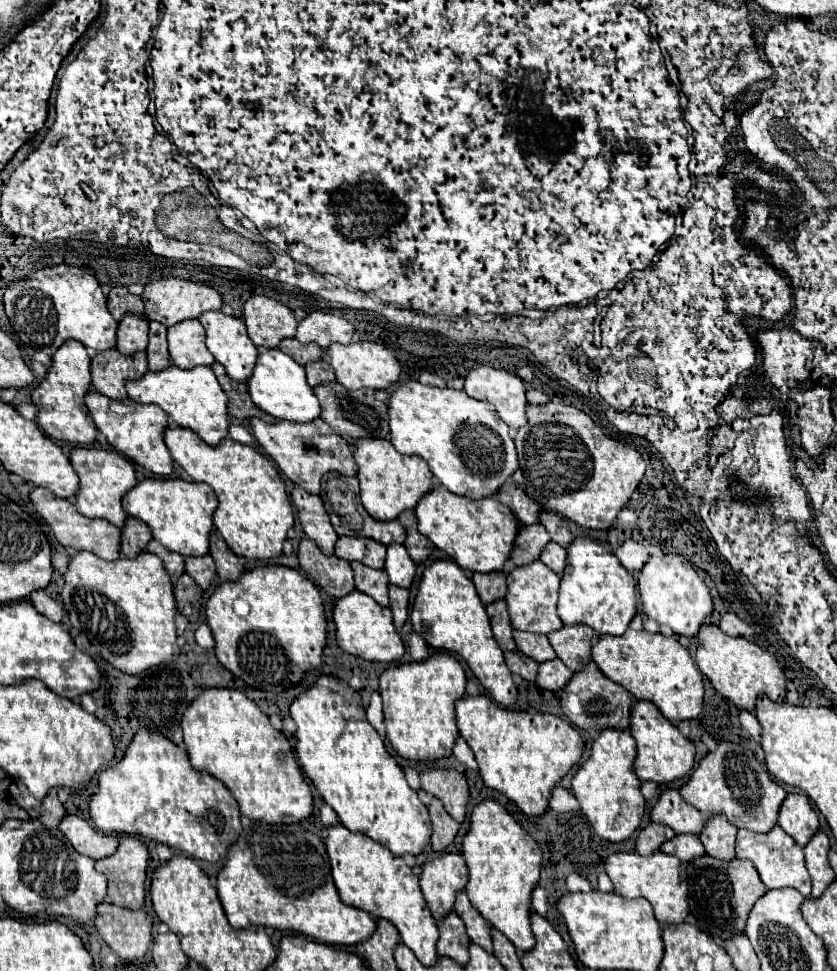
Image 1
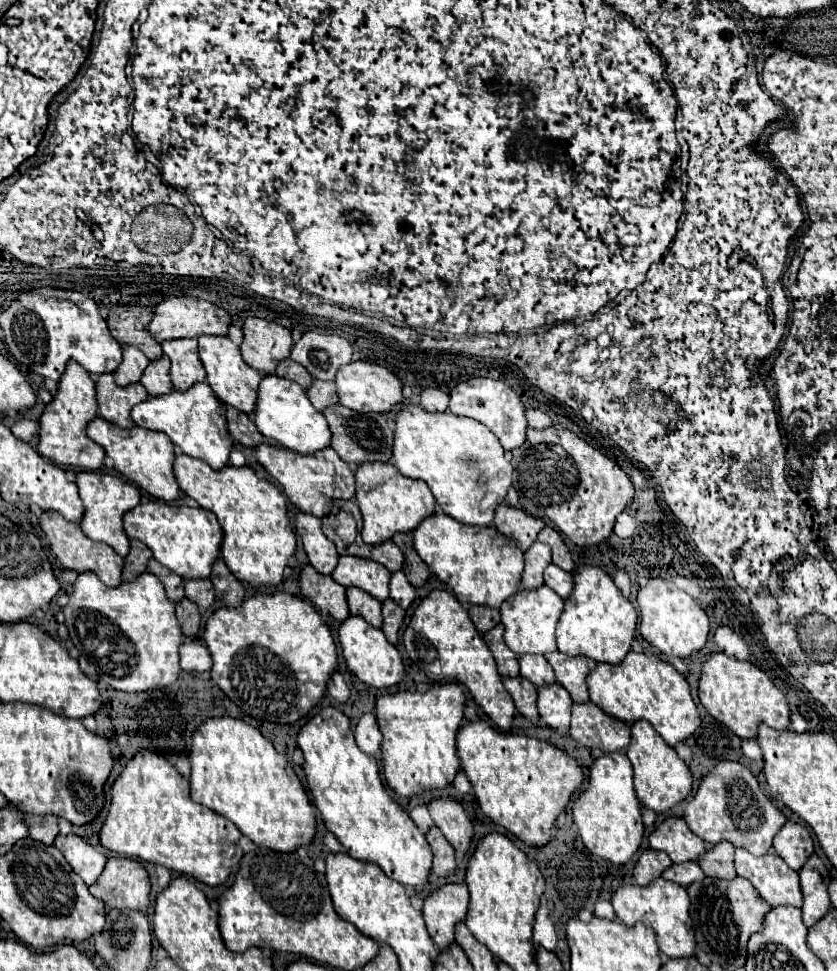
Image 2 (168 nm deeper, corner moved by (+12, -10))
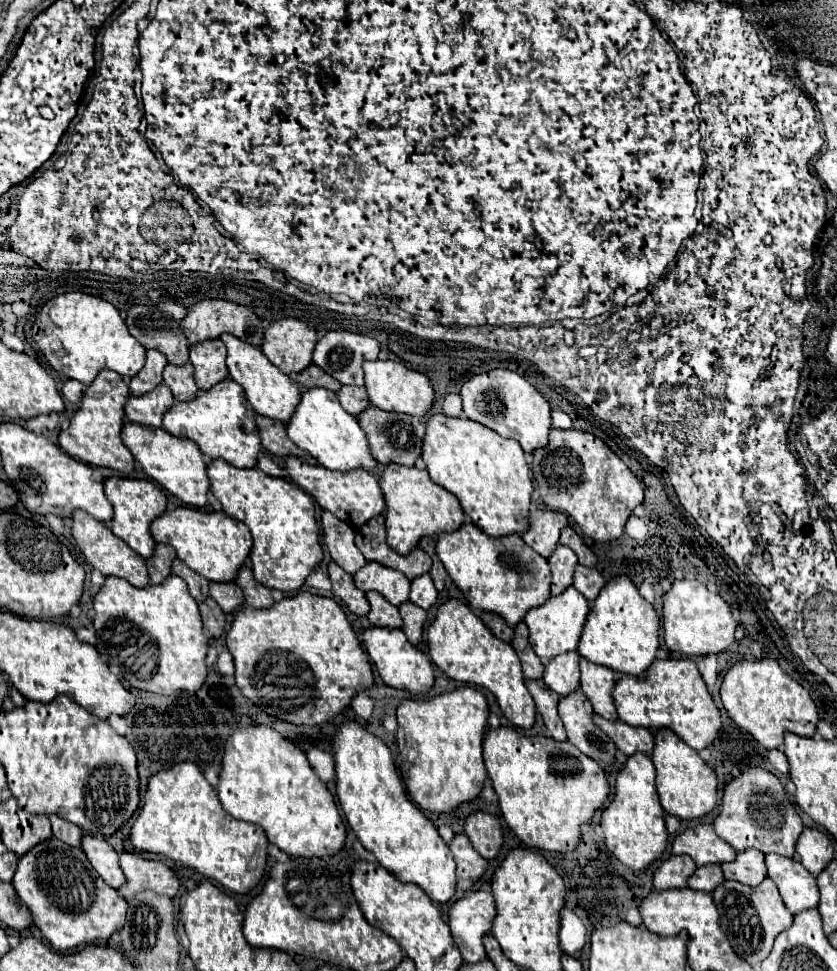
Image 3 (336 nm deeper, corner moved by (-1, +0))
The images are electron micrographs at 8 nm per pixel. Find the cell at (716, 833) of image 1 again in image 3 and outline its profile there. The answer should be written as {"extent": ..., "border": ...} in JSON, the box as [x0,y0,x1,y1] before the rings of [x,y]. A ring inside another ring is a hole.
{"extent":[720,849,766,887],"border":[[[746,849],[744,853],[736,855],[736,861],[728,861],[720,867],[726,879],[734,879],[752,887],[758,885],[766,877],[764,853],[760,853],[758,849]]]}

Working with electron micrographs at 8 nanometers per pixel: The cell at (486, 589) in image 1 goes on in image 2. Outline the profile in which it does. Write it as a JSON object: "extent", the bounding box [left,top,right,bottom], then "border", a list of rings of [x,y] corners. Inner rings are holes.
{"extent":[469,605,501,633],"border":[[[471,605],[469,607],[469,617],[475,623],[475,629],[479,633],[487,633],[491,627],[495,627],[501,621],[499,611],[495,611],[491,607],[475,607],[475,605]]]}

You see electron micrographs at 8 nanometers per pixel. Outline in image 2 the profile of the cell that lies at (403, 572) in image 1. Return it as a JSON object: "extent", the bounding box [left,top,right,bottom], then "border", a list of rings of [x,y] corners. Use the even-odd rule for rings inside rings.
{"extent":[389,571,415,609],"border":[[[397,571],[395,575],[391,575],[389,589],[391,589],[391,599],[393,599],[395,603],[399,603],[403,609],[411,607],[411,603],[415,601],[415,589],[413,589],[413,585],[407,581],[407,577],[403,575],[403,571]]]}

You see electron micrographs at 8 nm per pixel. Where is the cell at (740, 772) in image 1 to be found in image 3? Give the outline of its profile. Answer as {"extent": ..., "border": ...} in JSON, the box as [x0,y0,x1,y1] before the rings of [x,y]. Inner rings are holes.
{"extent":[712,765,802,857],"border":[[[748,765],[738,777],[732,777],[722,795],[722,805],[712,821],[718,837],[730,843],[736,851],[756,847],[762,853],[778,853],[784,857],[794,855],[794,845],[802,833],[802,819],[794,805],[788,801],[784,787],[778,777],[762,767]]]}

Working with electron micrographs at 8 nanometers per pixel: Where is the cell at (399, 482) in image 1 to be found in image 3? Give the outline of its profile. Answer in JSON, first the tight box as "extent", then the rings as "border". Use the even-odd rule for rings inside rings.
{"extent":[378,463,464,555],"border":[[[388,463],[378,483],[386,501],[386,541],[402,555],[410,553],[422,535],[436,537],[442,531],[456,531],[464,523],[460,501],[446,489],[440,489],[424,469]]]}

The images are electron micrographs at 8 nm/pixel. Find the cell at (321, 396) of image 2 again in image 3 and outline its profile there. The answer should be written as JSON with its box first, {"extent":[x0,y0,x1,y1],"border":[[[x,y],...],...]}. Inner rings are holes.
{"extent":[336,385,370,415],"border":[[[342,385],[342,387],[336,391],[336,397],[338,397],[340,405],[342,405],[348,413],[352,413],[352,415],[358,415],[360,411],[364,411],[364,409],[370,405],[364,387]]]}

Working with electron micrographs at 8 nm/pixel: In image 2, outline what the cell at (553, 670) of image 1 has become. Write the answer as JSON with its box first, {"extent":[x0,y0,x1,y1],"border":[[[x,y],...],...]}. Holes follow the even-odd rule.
{"extent":[539,683,571,735],"border":[[[557,683],[551,687],[539,689],[539,715],[541,721],[555,729],[557,735],[569,735],[569,719],[571,719],[571,697],[569,693]]]}

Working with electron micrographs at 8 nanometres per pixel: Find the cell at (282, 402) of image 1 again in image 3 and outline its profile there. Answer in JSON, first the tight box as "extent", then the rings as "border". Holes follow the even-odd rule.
{"extent":[286,389,376,471],"border":[[[328,389],[302,391],[300,403],[286,423],[286,433],[298,447],[308,451],[320,465],[328,469],[350,471],[356,467],[364,467],[372,471],[376,467],[376,459],[368,453],[368,441],[356,417],[346,413],[338,403],[338,397]]]}

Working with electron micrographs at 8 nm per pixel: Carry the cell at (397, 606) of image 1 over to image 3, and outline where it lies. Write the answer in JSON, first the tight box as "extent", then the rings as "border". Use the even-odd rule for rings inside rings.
{"extent":[400,601,426,645],"border":[[[404,601],[400,607],[400,615],[402,615],[402,629],[408,637],[408,641],[412,645],[418,645],[420,639],[422,639],[422,627],[424,627],[424,621],[426,621],[426,611],[420,609],[418,605],[412,605],[410,601]]]}

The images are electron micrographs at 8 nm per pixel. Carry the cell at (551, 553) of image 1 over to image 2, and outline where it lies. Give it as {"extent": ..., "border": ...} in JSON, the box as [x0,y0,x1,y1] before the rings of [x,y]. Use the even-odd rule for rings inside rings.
{"extent":[545,565,573,599],"border":[[[551,565],[545,571],[545,585],[551,587],[563,599],[569,599],[571,591],[573,591],[573,575],[571,573],[565,573],[557,565]]]}

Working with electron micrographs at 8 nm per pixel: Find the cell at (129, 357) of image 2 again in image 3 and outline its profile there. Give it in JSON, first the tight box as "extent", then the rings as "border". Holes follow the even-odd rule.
{"extent":[130,349,166,395],"border":[[[148,349],[146,351],[146,363],[144,369],[140,373],[136,373],[136,377],[132,377],[130,381],[130,391],[134,395],[144,395],[148,391],[152,391],[158,383],[162,383],[162,369],[166,365],[166,357],[156,351],[156,349]]]}

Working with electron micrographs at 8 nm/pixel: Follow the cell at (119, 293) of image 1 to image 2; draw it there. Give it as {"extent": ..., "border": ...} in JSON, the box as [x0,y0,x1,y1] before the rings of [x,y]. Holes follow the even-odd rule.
{"extent":[109,305,163,361],"border":[[[115,305],[109,311],[109,331],[121,345],[139,347],[149,361],[157,361],[163,357],[161,345],[149,335],[147,327],[153,319],[153,309],[139,305]]]}

